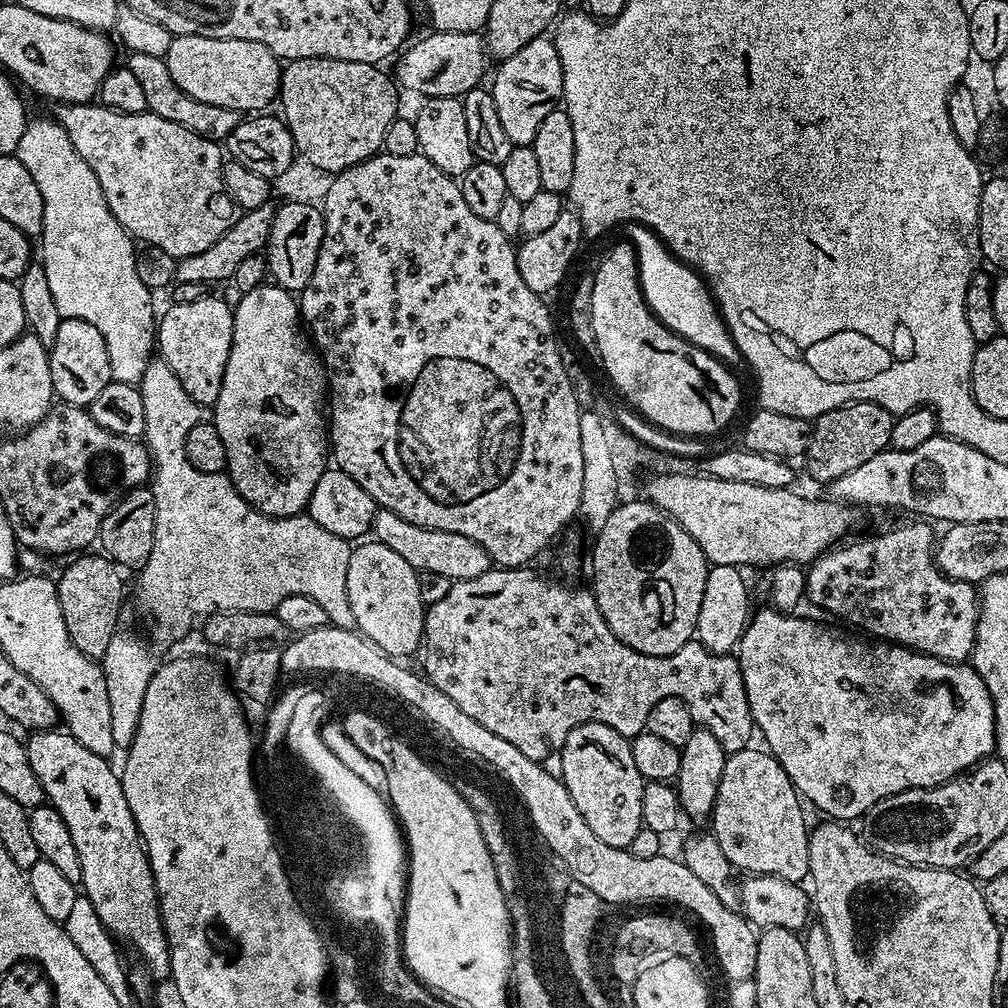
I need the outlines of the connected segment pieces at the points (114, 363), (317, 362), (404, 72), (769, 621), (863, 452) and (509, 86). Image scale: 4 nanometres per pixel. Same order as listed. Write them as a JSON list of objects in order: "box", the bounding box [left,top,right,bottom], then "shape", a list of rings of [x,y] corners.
[{"box":[14,119,158,385],"shape":[[[29,119],[24,126],[22,142],[18,142],[14,155],[22,162],[22,166],[26,166],[26,170],[30,170],[38,190],[42,190],[44,228],[38,237],[41,248],[38,256],[46,270],[46,279],[50,281],[50,291],[54,294],[58,314],[61,318],[82,319],[94,326],[105,339],[112,379],[137,385],[147,364],[154,358],[158,316],[152,313],[153,293],[142,286],[142,282],[138,282],[137,249],[132,237],[116,221],[110,206],[106,206],[106,198],[102,194],[102,186],[98,186],[98,178],[94,178],[94,170],[82,162],[82,154],[74,150],[74,142],[70,142],[66,130],[55,119]]]},{"box":[214,282,330,516],"shape":[[[265,282],[259,288],[243,293],[239,299],[240,301],[235,301],[232,317],[234,334],[232,335],[230,358],[226,362],[221,392],[218,394],[214,405],[214,423],[218,434],[222,438],[222,446],[226,446],[226,462],[228,463],[226,475],[235,486],[237,494],[251,508],[261,512],[263,516],[298,516],[307,509],[310,494],[314,494],[314,486],[318,486],[318,478],[326,467],[324,455],[327,457],[330,452],[330,432],[326,427],[326,373],[324,365],[319,355],[314,351],[313,345],[302,327],[302,317],[298,311],[298,304],[293,293],[287,292],[275,283]]]},{"box":[394,30,486,98],"shape":[[[435,30],[429,33],[429,36],[422,37],[417,44],[409,43],[399,53],[395,61],[397,62],[396,72],[394,71],[399,87],[417,92],[420,98],[463,97],[464,93],[477,87],[483,81],[480,80],[484,76],[484,60],[486,61],[483,35],[480,32],[438,32]]]},{"box":[738,606,996,822],"shape":[[[765,606],[760,613],[753,615],[748,622],[748,629],[744,631],[744,636],[741,638],[738,645],[738,659],[740,661],[740,669],[742,670],[742,678],[746,686],[746,698],[750,702],[750,714],[752,715],[752,723],[764,735],[763,743],[766,745],[767,751],[772,753],[777,762],[782,766],[782,770],[786,770],[786,774],[790,778],[790,782],[800,793],[801,797],[809,805],[813,804],[820,812],[825,812],[825,817],[831,818],[836,822],[852,822],[848,820],[859,821],[864,813],[869,812],[876,803],[882,798],[890,798],[899,792],[905,792],[911,788],[933,788],[939,784],[945,784],[948,780],[954,779],[960,773],[968,771],[970,768],[976,767],[981,760],[987,760],[995,753],[996,750],[996,719],[994,718],[994,706],[990,694],[986,690],[986,682],[982,682],[982,678],[977,674],[976,669],[972,667],[971,663],[961,662],[959,664],[952,664],[948,660],[939,660],[933,656],[925,656],[922,652],[913,652],[911,648],[903,648],[901,644],[893,644],[891,642],[873,642],[868,638],[861,638],[859,635],[847,636],[844,632],[839,632],[836,628],[827,628],[824,624],[815,624],[812,620],[803,620],[800,614],[789,614],[786,612],[778,612],[771,606]]]},{"box":[806,400,893,482],"shape":[[[865,400],[843,404],[841,408],[817,416],[812,424],[812,437],[806,453],[809,474],[816,480],[831,482],[842,478],[842,474],[850,474],[850,470],[858,470],[862,462],[870,462],[874,454],[889,447],[893,419],[891,412]]]},{"box":[490,35,564,146],"shape":[[[542,35],[526,42],[518,54],[510,54],[510,58],[499,61],[497,68],[500,69],[490,83],[490,91],[494,106],[498,106],[498,119],[514,146],[530,146],[546,114],[550,114],[550,110],[554,110],[564,98],[562,62],[558,50],[547,35]]]}]

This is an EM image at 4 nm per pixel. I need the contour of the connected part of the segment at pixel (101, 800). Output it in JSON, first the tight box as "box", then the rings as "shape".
{"box":[26,730,172,977],"shape":[[[66,730],[34,732],[26,743],[30,767],[38,774],[38,782],[42,782],[47,803],[62,814],[62,822],[66,822],[70,838],[74,838],[82,866],[83,895],[90,898],[109,936],[133,944],[144,959],[141,960],[143,967],[153,977],[167,977],[172,963],[164,920],[160,917],[156,879],[140,831],[136,829],[134,814],[130,814],[130,802],[126,802],[117,769],[112,769],[109,761],[94,754],[94,750],[86,750],[86,746]]]}

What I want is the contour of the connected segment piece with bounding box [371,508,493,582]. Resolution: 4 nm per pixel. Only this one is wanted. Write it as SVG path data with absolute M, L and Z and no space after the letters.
M380 508L376 517L372 519L371 535L376 542L385 544L399 557L406 558L417 573L442 574L445 578L450 578L455 582L466 578L478 578L478 574L486 574L489 568L493 567L492 559L488 557L486 550L478 542L462 534L414 526L385 508Z

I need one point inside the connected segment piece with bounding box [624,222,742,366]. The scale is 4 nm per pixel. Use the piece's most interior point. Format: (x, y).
(677, 294)

